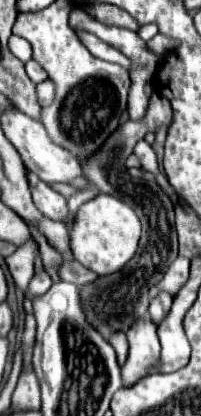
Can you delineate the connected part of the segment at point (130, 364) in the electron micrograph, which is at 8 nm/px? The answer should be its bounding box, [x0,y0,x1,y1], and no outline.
[122,318,160,386]

